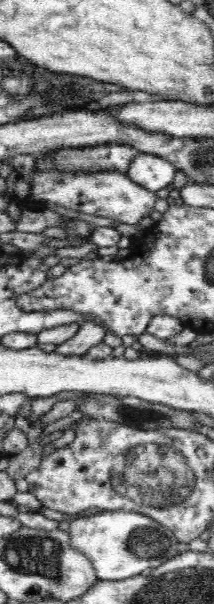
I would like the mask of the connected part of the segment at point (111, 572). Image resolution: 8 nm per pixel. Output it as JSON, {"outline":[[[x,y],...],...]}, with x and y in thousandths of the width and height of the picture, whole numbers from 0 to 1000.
{"outline":[[[626,844],[486,846],[425,856],[350,858],[304,873],[332,882],[332,907],[435,930],[463,960],[565,962],[701,949],[836,919],[841,897],[808,881]]]}

